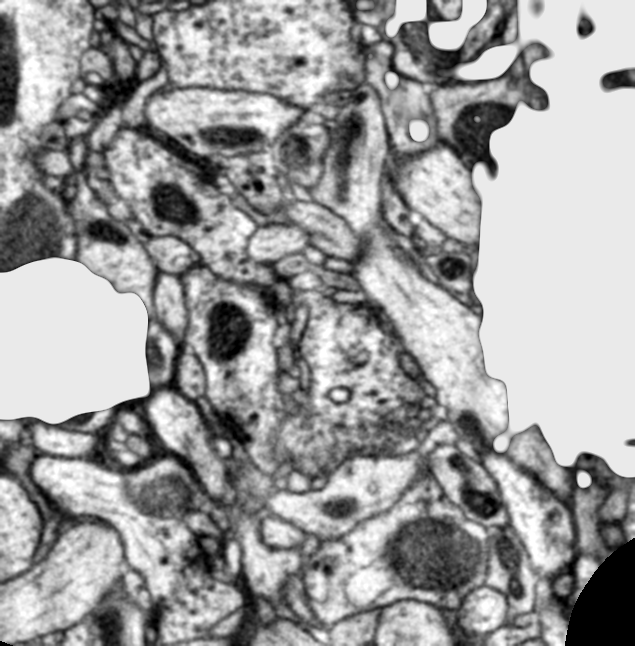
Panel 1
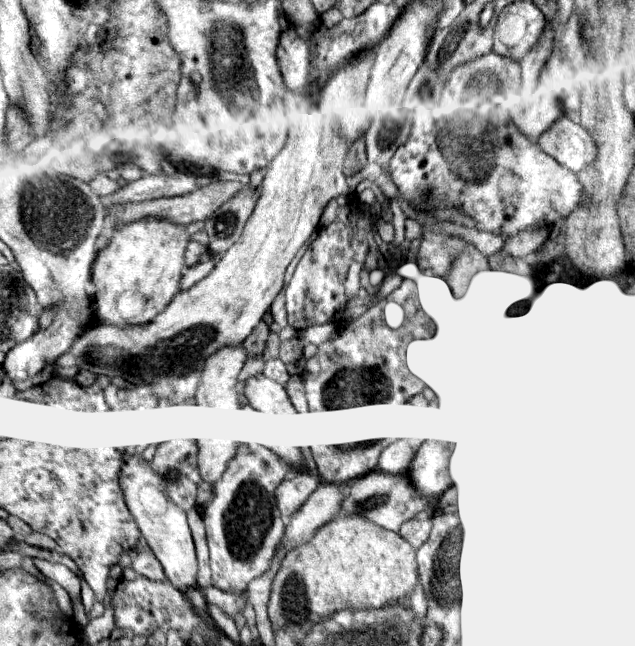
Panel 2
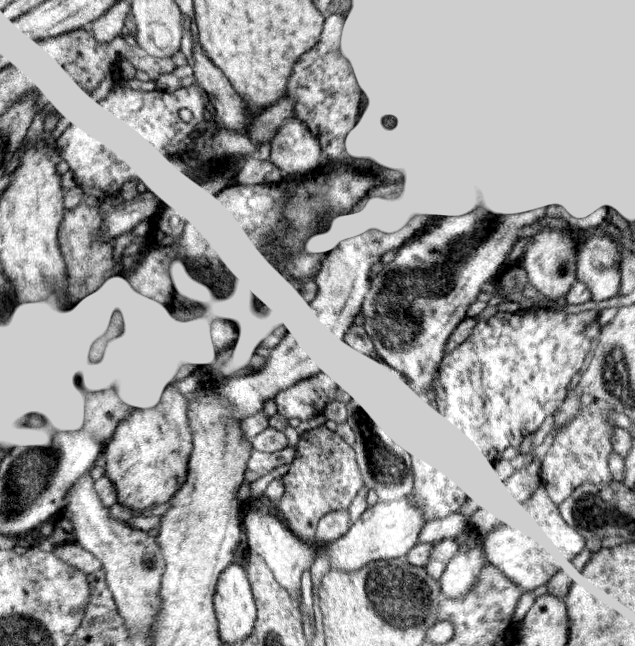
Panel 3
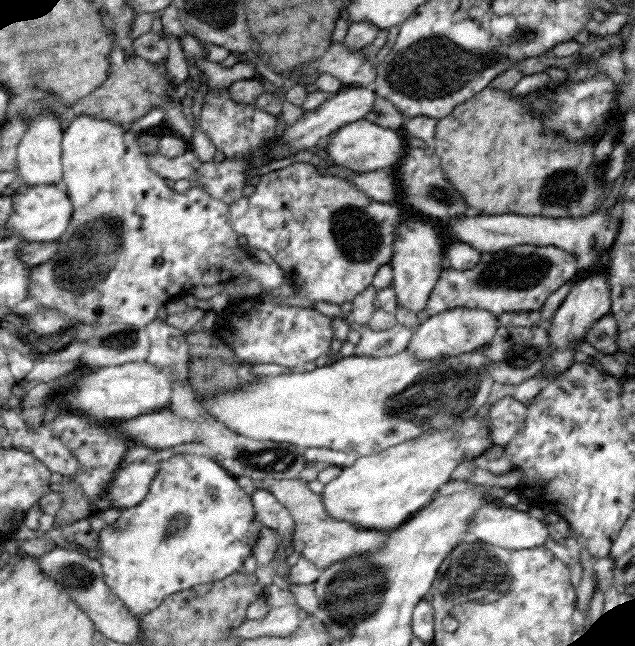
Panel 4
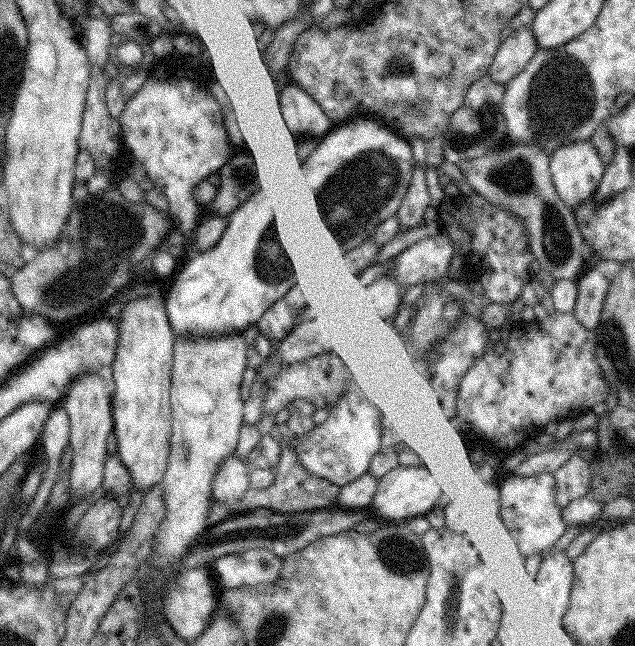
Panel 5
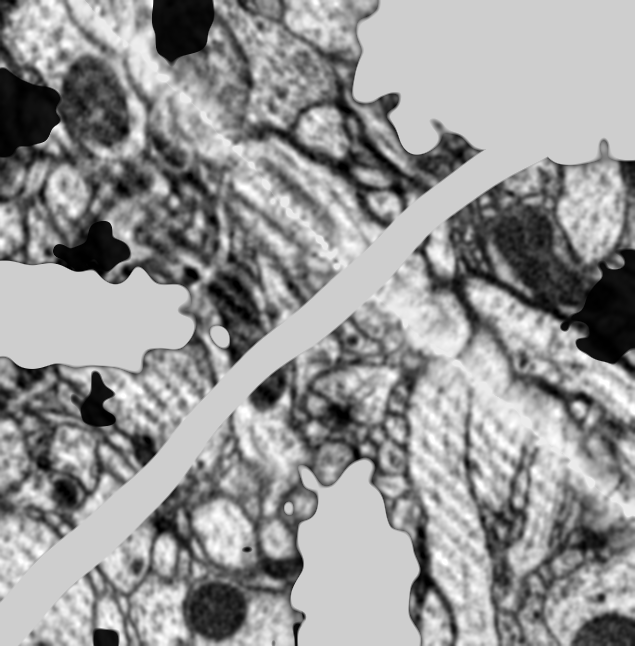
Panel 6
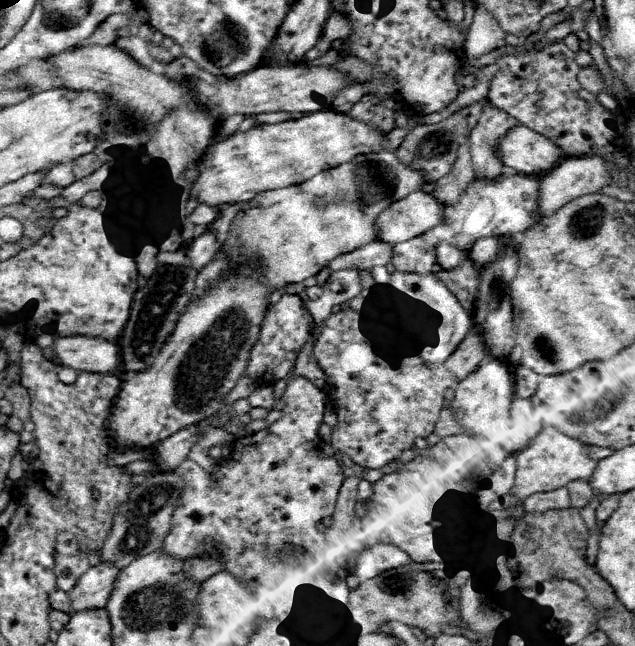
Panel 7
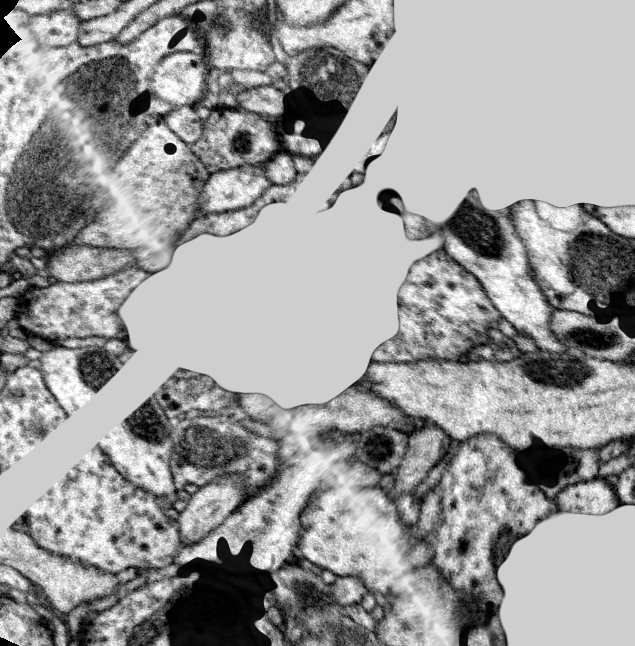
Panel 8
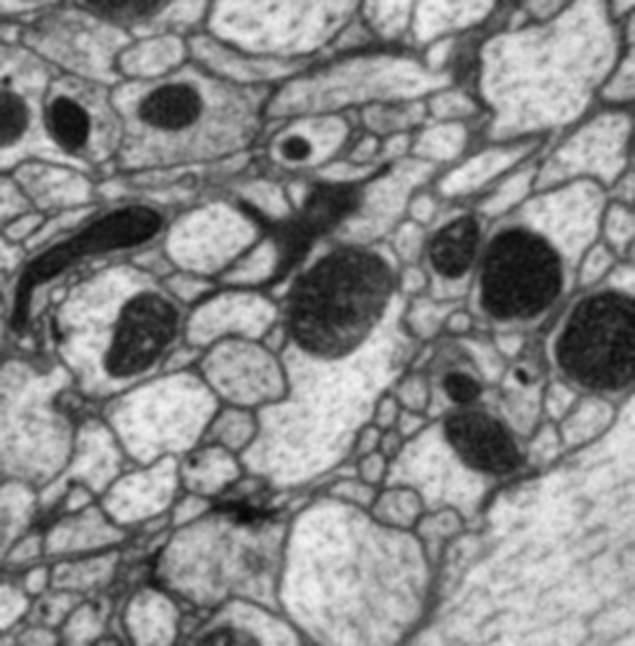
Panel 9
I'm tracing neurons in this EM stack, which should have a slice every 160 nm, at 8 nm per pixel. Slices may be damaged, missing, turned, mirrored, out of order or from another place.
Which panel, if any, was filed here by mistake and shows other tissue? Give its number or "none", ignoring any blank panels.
9

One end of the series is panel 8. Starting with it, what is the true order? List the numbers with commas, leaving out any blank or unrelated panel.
8, 1, 2, 4, 7, 5, 6, 3

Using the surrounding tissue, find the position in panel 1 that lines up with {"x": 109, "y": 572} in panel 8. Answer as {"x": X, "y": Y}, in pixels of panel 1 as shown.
{"x": 345, "y": 13}

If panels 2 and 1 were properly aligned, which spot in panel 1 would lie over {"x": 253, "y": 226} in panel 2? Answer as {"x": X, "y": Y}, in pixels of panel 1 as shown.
{"x": 441, "y": 295}

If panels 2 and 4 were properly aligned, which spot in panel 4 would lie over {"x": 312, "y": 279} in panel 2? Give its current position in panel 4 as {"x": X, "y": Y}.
{"x": 284, "y": 337}

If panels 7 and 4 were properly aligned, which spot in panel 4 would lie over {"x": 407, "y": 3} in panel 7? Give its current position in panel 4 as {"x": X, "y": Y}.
{"x": 624, "y": 468}

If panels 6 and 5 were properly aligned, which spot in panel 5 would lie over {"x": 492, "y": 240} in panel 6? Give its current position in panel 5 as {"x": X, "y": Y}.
{"x": 140, "y": 239}

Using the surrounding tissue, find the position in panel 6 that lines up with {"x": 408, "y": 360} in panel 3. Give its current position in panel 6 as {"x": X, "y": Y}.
{"x": 261, "y": 395}

